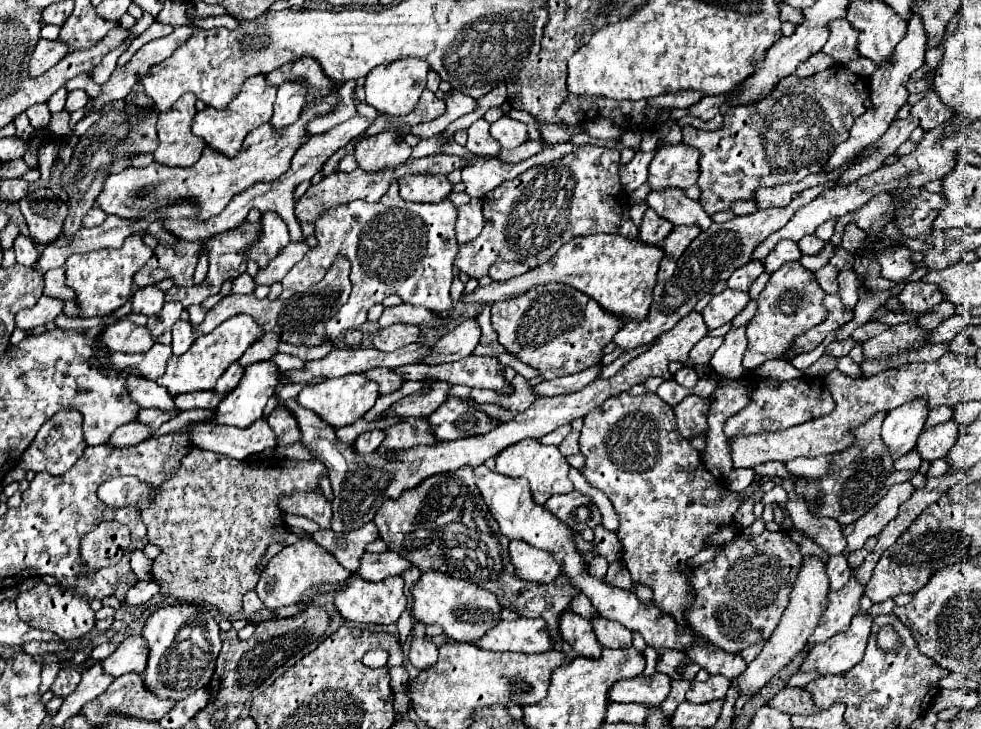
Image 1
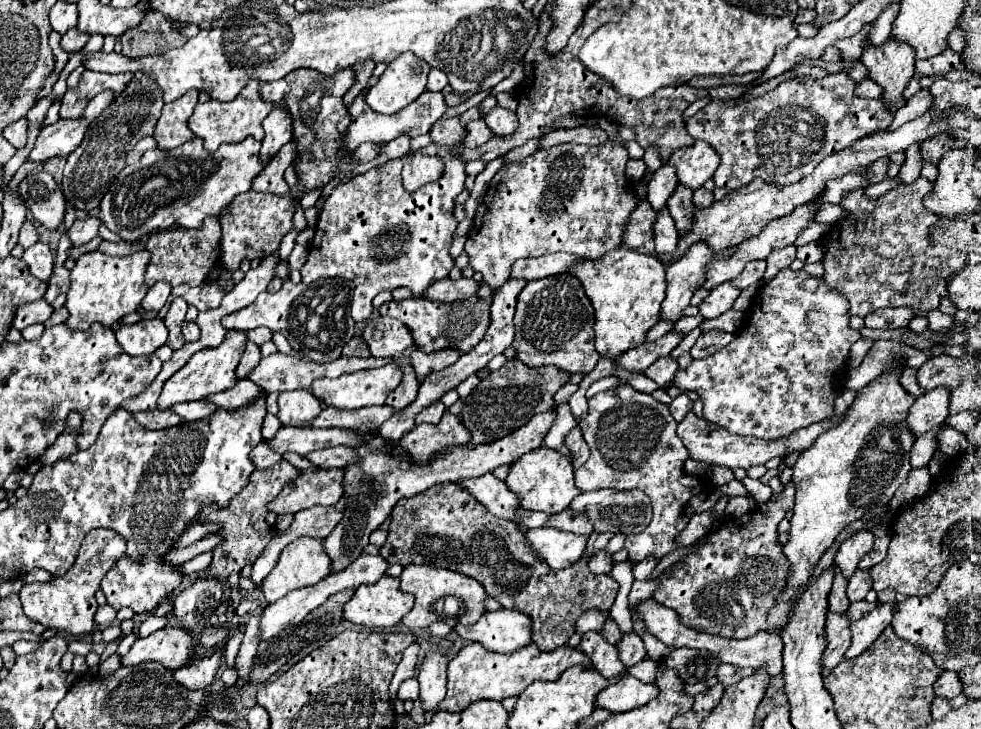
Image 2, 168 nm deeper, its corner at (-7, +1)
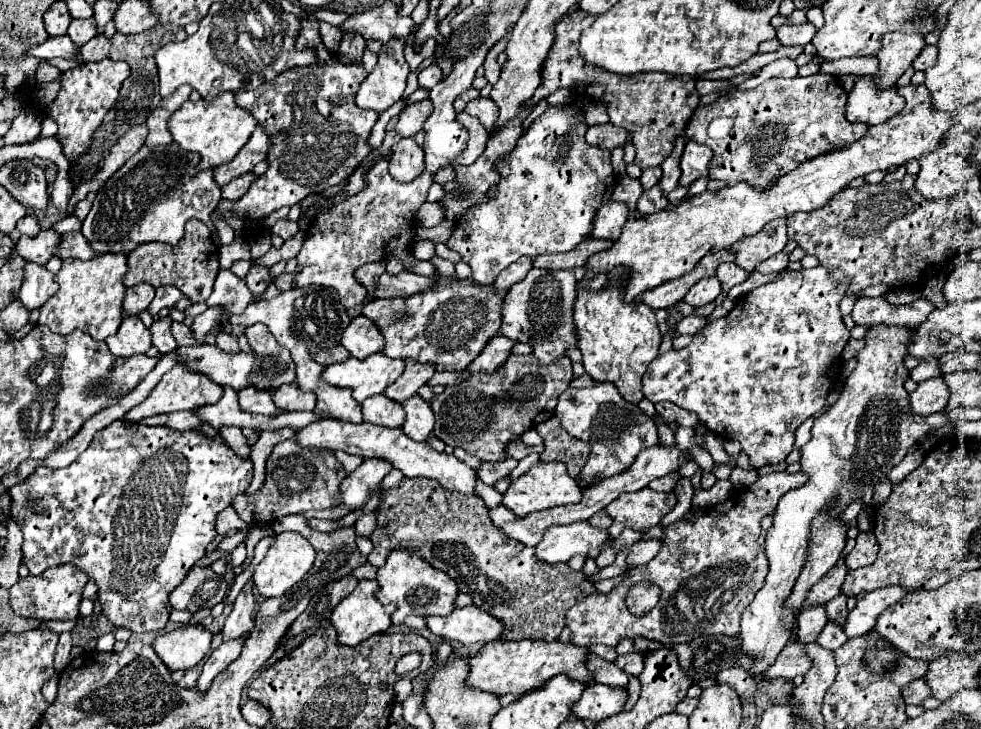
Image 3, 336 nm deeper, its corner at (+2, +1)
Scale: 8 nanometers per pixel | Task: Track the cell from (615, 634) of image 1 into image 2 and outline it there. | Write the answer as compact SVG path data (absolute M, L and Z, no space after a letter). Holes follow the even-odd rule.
M636 631L624 633L622 639L616 643L616 649L618 649L620 661L626 665L626 669L636 665L636 663L640 663L646 657L644 641L642 641L642 637Z

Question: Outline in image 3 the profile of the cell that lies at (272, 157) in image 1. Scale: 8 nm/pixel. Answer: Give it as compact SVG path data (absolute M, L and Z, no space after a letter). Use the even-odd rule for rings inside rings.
M177 145L141 147L125 167L121 167L95 195L93 207L83 221L83 237L91 249L103 253L129 255L137 245L159 241L177 245L183 237L183 227L189 219L197 217L211 231L215 226L209 215L219 205L221 187L213 181L211 171L197 169L199 157L185 153Z

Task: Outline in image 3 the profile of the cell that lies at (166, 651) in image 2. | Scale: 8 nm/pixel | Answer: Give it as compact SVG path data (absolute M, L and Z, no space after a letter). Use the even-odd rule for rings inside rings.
M201 625L177 627L171 633L157 635L153 641L153 649L157 649L169 671L195 667L209 653L209 647L211 633Z

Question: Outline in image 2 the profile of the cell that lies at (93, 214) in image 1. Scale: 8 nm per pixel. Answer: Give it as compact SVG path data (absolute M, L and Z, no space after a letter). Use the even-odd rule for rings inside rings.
M86 217L86 219L76 219L74 225L68 229L68 235L72 239L72 245L84 245L92 237L98 235L98 227L102 221L98 217Z

